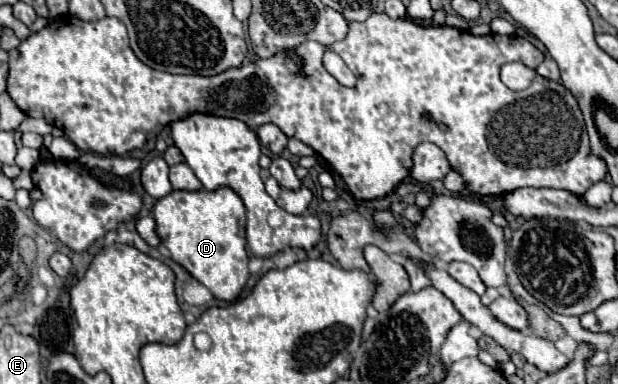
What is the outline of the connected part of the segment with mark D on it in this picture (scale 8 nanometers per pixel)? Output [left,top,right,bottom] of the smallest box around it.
[153,188,249,300]

